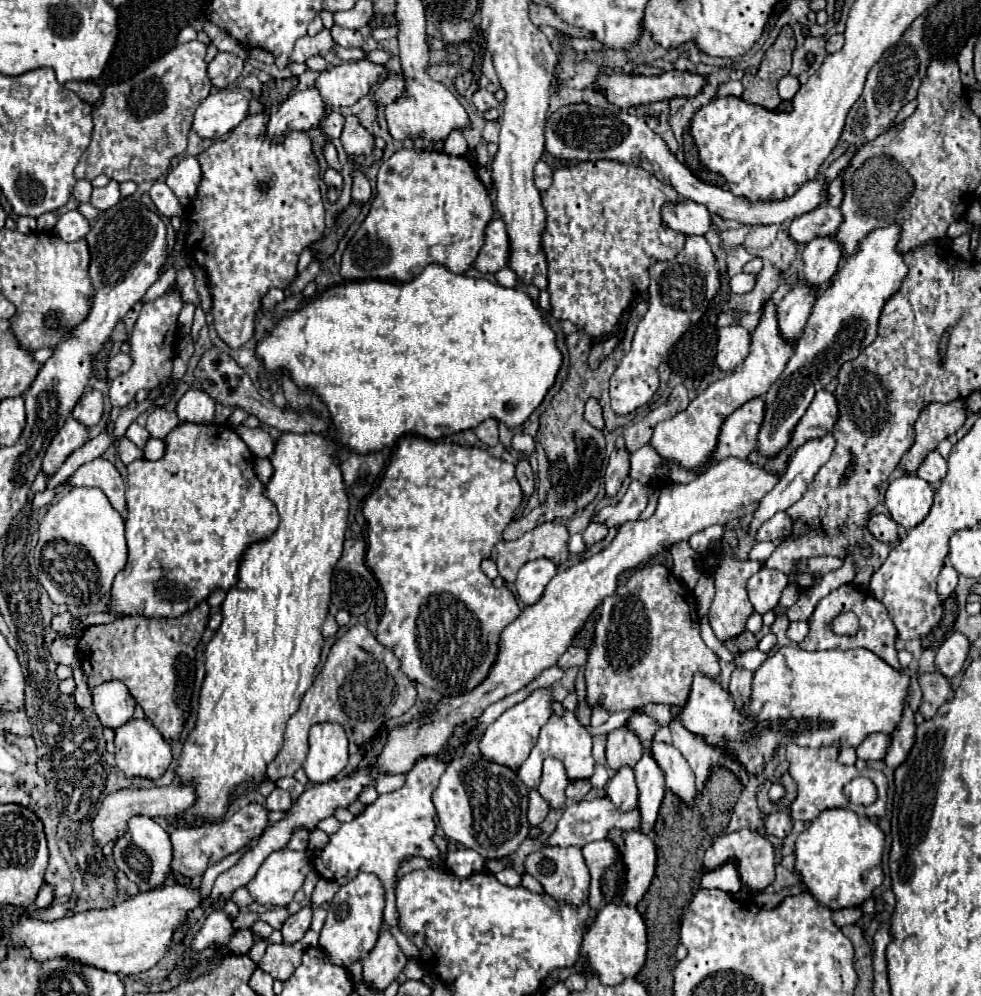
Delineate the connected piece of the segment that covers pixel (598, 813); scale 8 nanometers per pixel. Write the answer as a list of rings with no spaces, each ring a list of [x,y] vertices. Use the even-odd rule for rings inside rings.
[[[602,797],[602,799],[592,799],[592,801],[576,801],[572,805],[568,805],[564,809],[564,815],[562,819],[558,821],[558,827],[556,831],[550,835],[548,843],[550,845],[560,845],[560,847],[568,847],[568,845],[574,845],[574,847],[584,847],[592,841],[598,841],[598,839],[606,839],[608,831],[612,827],[618,827],[618,829],[628,829],[628,831],[634,831],[638,829],[640,825],[640,815],[638,815],[638,809],[632,809],[628,813],[620,813],[614,809],[614,805]]]

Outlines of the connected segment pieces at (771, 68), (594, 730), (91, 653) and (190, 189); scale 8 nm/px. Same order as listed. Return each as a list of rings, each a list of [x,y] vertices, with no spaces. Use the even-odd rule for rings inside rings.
[[[786,25],[782,27],[772,47],[764,51],[758,71],[754,75],[744,75],[742,99],[748,103],[762,105],[764,109],[776,109],[782,101],[778,95],[778,81],[784,75],[788,75],[794,49],[796,49],[796,39],[792,27]]]
[[[626,710],[626,711],[621,711],[621,712],[616,712],[611,714],[609,717],[608,721],[604,723],[603,725],[599,727],[592,727],[589,725],[586,727],[588,729],[588,732],[591,735],[600,735],[600,734],[605,734],[607,735],[614,729],[617,729],[621,726],[623,726],[626,721],[628,720],[628,717],[632,715],[633,711],[631,710]]]
[[[204,601],[178,619],[146,619],[140,615],[86,627],[78,641],[78,657],[82,671],[88,675],[88,687],[110,679],[124,681],[162,737],[178,739],[188,717],[194,685],[194,649],[204,633],[208,613],[210,607]]]
[[[184,155],[178,161],[178,165],[172,167],[168,171],[168,175],[166,175],[166,183],[174,191],[174,195],[178,197],[182,207],[192,203],[192,199],[196,195],[196,189],[200,185],[200,179],[202,179],[200,163],[192,155]]]

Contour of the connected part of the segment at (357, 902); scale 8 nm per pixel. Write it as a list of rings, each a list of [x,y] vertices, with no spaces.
[[[360,873],[356,879],[340,887],[334,895],[326,923],[320,931],[320,947],[326,951],[332,963],[348,967],[358,959],[364,959],[372,947],[376,945],[380,925],[382,925],[382,909],[384,909],[384,889],[382,883],[372,873]]]

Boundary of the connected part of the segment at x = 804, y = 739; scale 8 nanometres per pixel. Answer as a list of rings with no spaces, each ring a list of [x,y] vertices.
[[[780,647],[776,649],[764,663],[762,667],[754,673],[754,683],[752,683],[752,699],[750,699],[750,705],[744,707],[744,713],[738,709],[738,705],[734,703],[732,695],[726,693],[716,679],[710,679],[710,677],[704,677],[704,675],[696,675],[694,677],[694,683],[692,683],[692,691],[690,691],[690,697],[688,697],[688,703],[682,707],[682,711],[676,715],[676,719],[692,733],[696,735],[702,735],[706,739],[706,743],[712,743],[712,745],[718,745],[722,747],[724,751],[736,755],[738,761],[742,761],[746,765],[746,769],[750,773],[760,773],[764,763],[772,759],[776,747],[780,743],[796,743],[800,747],[826,747],[826,745],[834,745],[838,749],[842,747],[858,747],[868,735],[872,733],[892,733],[896,729],[896,725],[900,723],[902,719],[902,711],[904,711],[904,703],[908,699],[908,693],[910,693],[910,677],[902,671],[896,671],[894,667],[890,667],[888,663],[884,663],[884,659],[880,659],[876,653],[868,651],[868,649],[848,649],[848,651],[804,651],[804,649],[798,649],[798,647]]]

